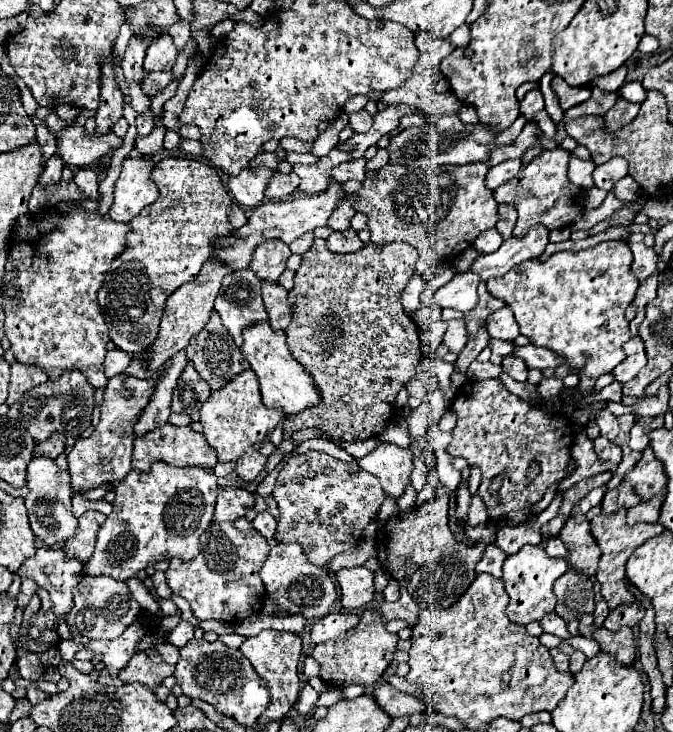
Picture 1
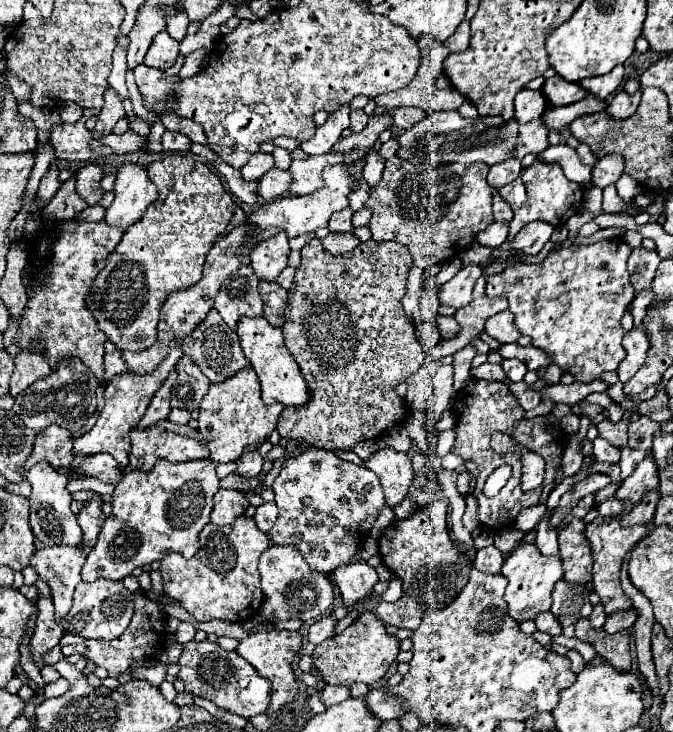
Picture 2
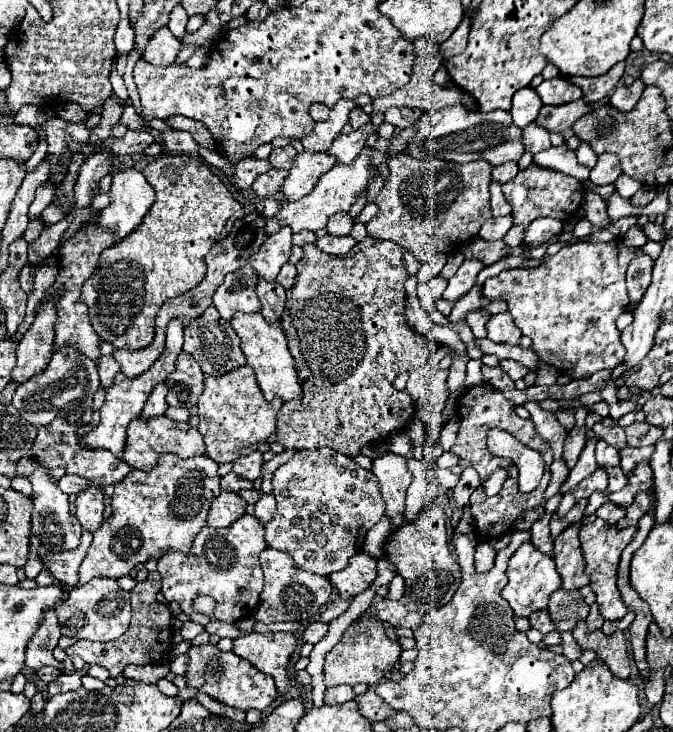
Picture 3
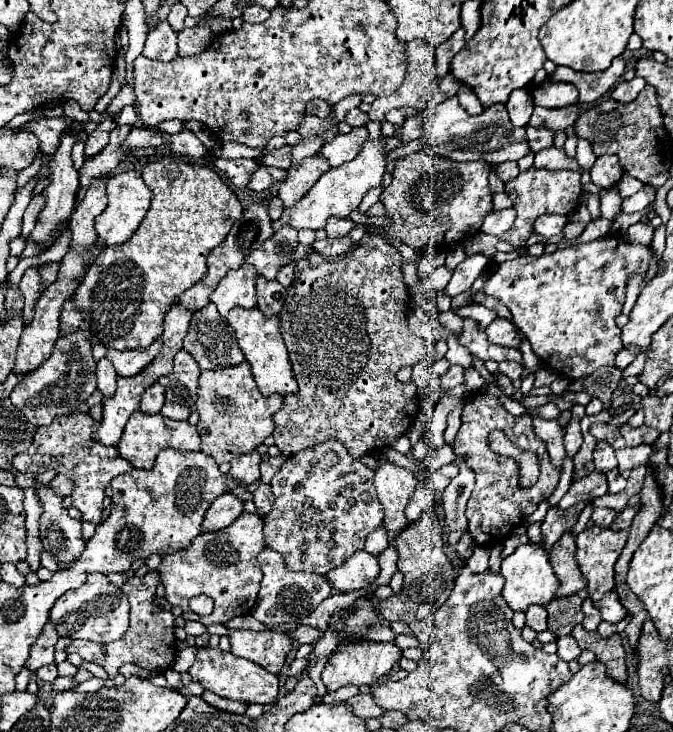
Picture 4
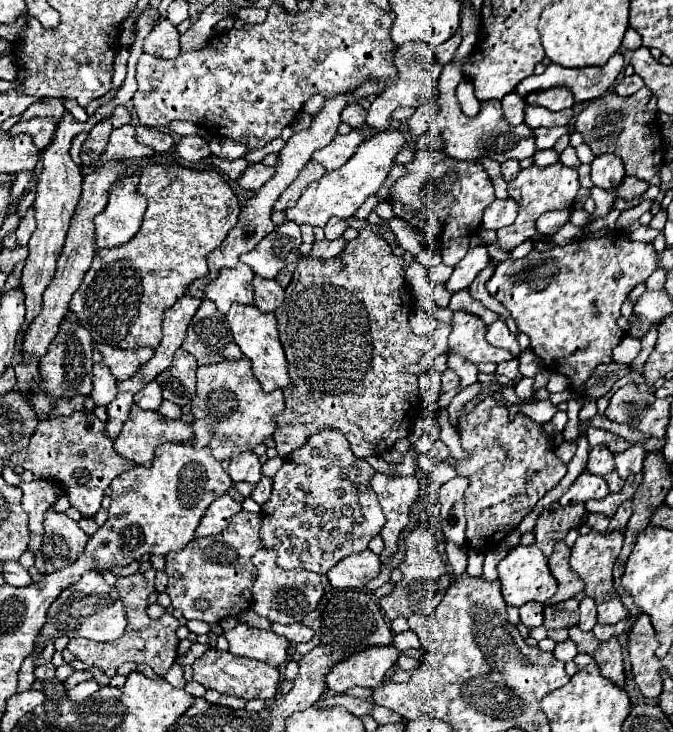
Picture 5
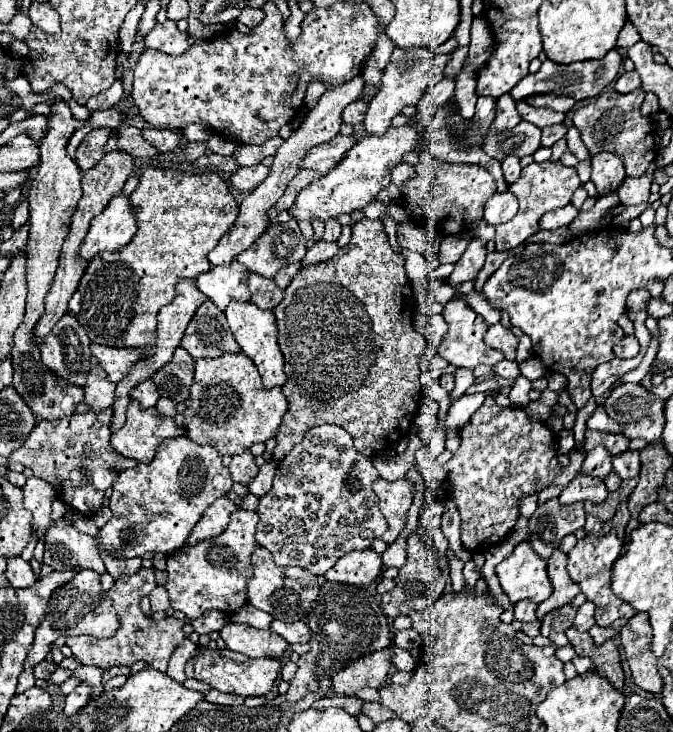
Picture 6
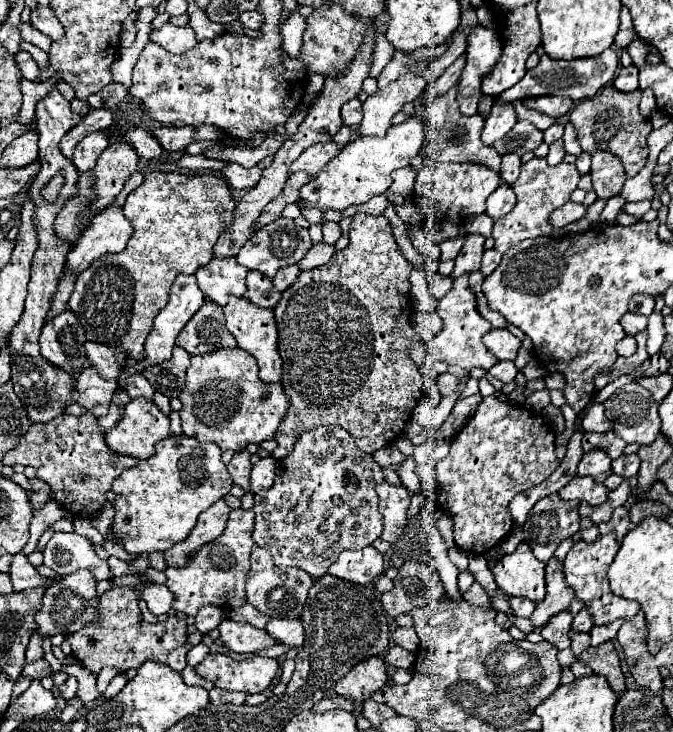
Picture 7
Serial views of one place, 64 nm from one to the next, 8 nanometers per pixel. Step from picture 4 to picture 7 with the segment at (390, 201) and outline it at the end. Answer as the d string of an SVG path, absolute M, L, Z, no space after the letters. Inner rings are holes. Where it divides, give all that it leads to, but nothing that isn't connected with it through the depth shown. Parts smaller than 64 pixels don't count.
M424 158L422 168L416 174L414 182L414 204L418 204L424 216L432 218L438 212L444 214L444 220L452 224L464 222L472 214L484 214L486 198L500 186L500 176L480 164L444 164Z

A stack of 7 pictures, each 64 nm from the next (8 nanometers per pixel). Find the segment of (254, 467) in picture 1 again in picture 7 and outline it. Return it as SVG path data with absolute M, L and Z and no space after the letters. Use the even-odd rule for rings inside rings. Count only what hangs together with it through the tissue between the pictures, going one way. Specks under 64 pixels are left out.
M246 450L234 454L234 458L228 464L228 472L232 474L234 484L242 486L246 492L250 492L250 470L252 470L252 462L250 462L250 452Z

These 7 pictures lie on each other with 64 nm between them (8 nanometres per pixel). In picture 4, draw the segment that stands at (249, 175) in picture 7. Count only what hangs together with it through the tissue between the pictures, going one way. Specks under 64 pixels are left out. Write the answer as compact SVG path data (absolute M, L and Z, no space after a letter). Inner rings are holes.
M260 166L252 178L250 178L250 184L248 188L254 190L254 192L266 192L268 188L272 188L276 182L284 180L286 178L286 170L280 170L280 168L270 168L270 166Z

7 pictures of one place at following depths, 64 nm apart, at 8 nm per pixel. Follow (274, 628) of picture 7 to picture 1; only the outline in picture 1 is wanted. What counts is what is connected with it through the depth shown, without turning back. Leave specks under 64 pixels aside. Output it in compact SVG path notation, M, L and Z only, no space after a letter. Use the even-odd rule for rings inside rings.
M330 612L312 626L312 642L320 644L320 642L328 642L328 640L334 640L334 642L342 640L342 638L346 638L348 630L356 628L358 622L360 622L358 614Z

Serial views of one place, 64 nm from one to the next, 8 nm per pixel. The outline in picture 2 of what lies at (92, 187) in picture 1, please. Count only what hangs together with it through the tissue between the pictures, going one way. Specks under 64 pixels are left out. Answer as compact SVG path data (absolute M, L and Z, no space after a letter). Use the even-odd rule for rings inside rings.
M86 164L76 172L76 192L90 206L96 206L100 202L100 198L104 196L104 190L100 188L102 176L104 176L104 172L96 164Z

